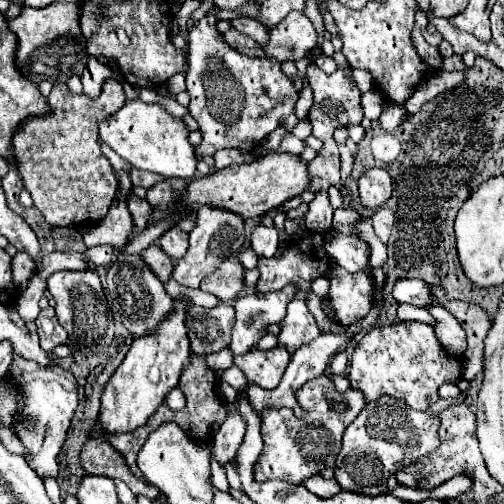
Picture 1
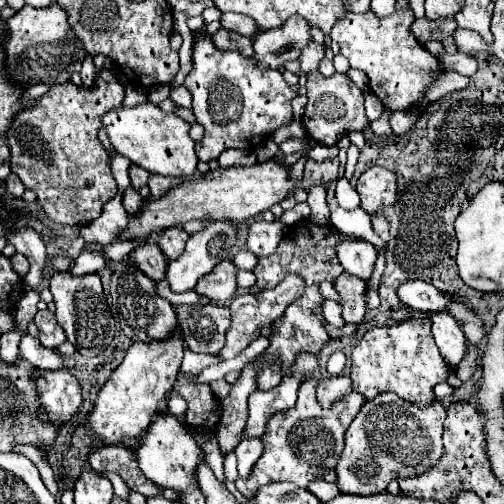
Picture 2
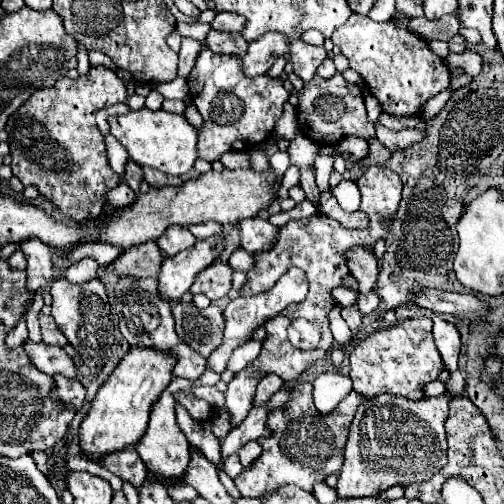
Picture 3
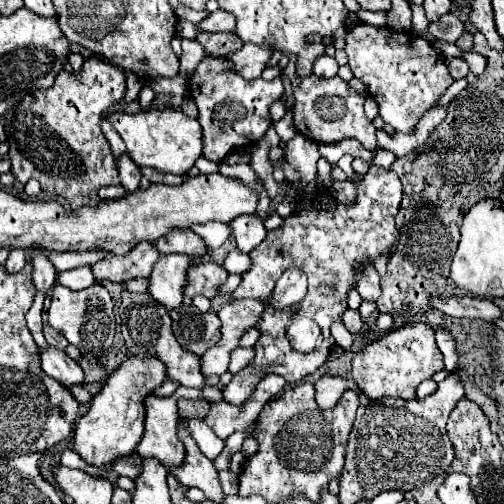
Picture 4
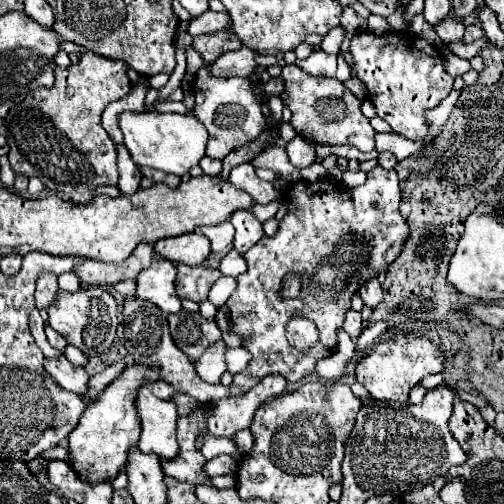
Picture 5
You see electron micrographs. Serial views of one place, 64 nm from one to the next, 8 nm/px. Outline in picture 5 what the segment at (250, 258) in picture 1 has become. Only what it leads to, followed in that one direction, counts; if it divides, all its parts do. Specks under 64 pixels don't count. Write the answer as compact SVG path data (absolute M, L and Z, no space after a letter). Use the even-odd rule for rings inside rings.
M234 248L224 256L224 260L220 262L220 272L222 276L240 276L246 270L246 262L242 258L240 252L236 252Z

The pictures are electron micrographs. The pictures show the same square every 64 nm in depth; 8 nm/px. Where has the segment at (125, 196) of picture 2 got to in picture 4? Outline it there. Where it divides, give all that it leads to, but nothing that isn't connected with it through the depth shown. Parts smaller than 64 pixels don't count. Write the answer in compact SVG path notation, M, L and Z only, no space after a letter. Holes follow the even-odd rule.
M104 186L98 190L98 196L102 200L114 200L114 198L122 198L124 196L124 188L122 186Z

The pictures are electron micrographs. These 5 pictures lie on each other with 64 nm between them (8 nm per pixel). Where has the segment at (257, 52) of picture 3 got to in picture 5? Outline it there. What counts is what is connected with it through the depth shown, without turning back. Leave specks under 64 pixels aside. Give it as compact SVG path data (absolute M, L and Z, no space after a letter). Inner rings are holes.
M242 46L240 50L226 52L218 60L214 60L208 68L210 76L220 76L220 78L230 78L230 76L248 76L256 70L254 62L254 50Z

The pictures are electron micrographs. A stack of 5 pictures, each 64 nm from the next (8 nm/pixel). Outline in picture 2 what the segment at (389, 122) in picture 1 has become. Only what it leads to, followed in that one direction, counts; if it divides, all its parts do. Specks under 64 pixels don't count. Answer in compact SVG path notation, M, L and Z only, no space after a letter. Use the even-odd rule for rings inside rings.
M384 112L378 120L372 122L372 130L374 130L374 134L378 138L390 138L394 134L392 128L390 128L390 124L388 124L388 112Z

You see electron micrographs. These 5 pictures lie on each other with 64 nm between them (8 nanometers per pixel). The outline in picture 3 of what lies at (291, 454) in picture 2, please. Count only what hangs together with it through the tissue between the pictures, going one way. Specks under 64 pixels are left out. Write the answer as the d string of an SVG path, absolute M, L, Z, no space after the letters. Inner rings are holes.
M296 382L292 386L292 398L286 406L268 412L266 428L268 436L262 436L258 444L262 446L262 454L236 476L236 488L242 496L260 496L266 498L270 492L294 484L306 492L312 492L314 484L324 482L330 474L340 472L344 460L344 444L348 438L348 428L352 424L352 416L356 414L362 396L358 392L350 392L332 412L322 414L316 410L312 402L312 384Z

